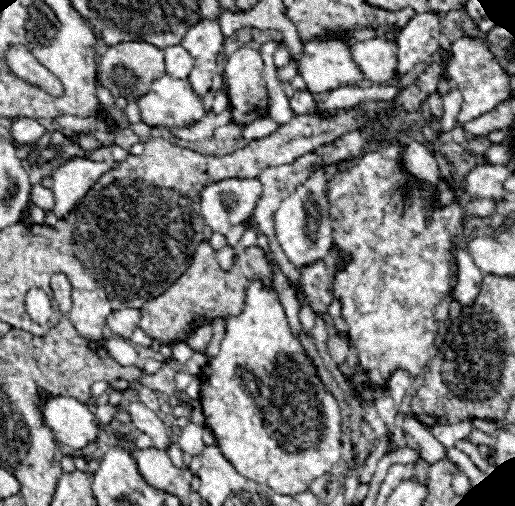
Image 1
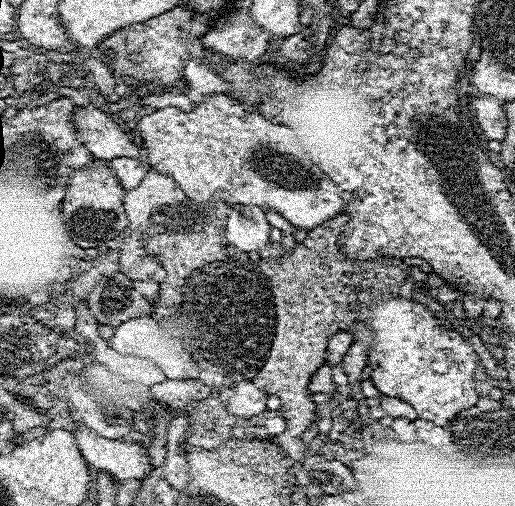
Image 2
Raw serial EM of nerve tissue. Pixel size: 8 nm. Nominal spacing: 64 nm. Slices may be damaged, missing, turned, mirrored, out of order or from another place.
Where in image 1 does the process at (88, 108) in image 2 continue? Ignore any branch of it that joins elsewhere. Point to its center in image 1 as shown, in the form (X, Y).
(202, 40)

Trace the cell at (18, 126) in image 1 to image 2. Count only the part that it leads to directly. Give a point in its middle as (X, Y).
(65, 316)

